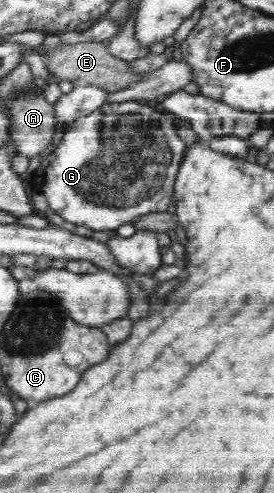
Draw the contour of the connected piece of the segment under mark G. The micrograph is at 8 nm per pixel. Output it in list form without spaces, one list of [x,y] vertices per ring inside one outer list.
[[[145,101],[104,103],[96,111],[74,120],[59,145],[47,155],[33,175],[35,188],[47,197],[50,209],[70,223],[92,230],[116,230],[148,213],[162,213],[174,205],[174,184],[186,157],[186,143],[176,134],[174,116],[158,112]]]

